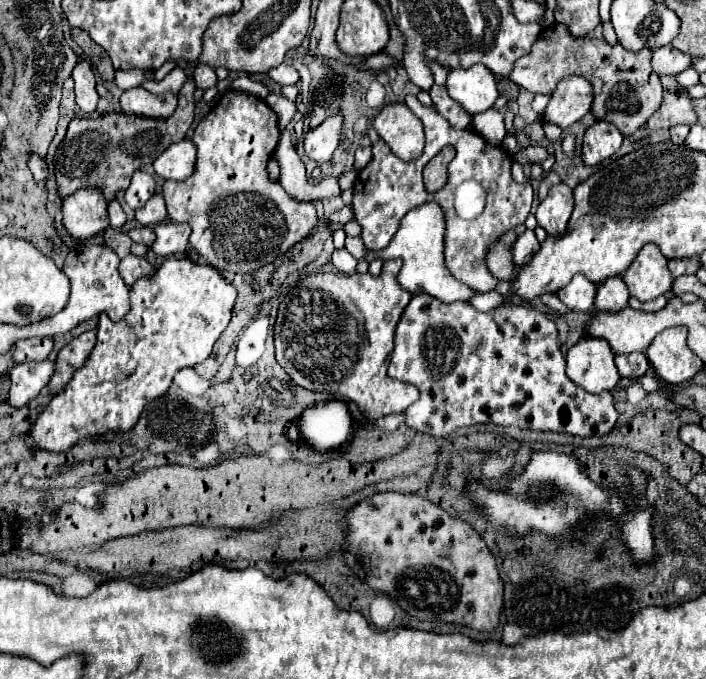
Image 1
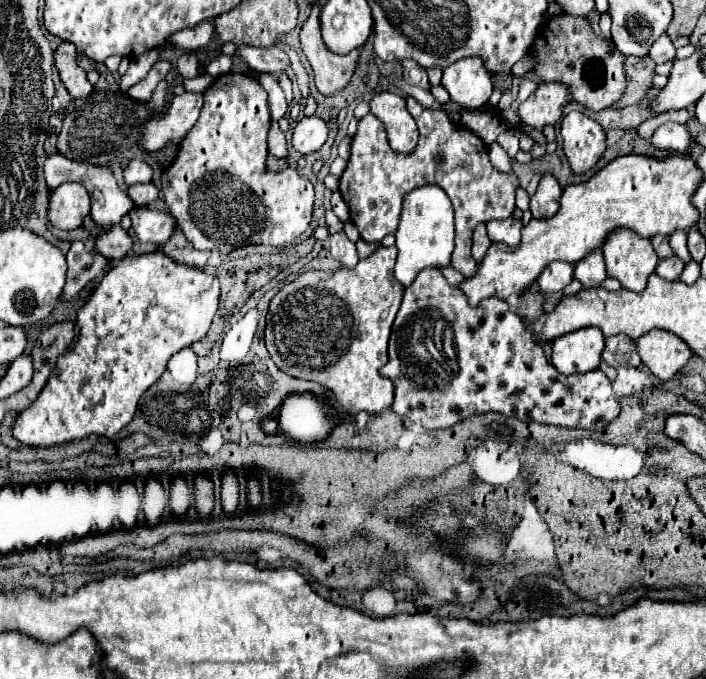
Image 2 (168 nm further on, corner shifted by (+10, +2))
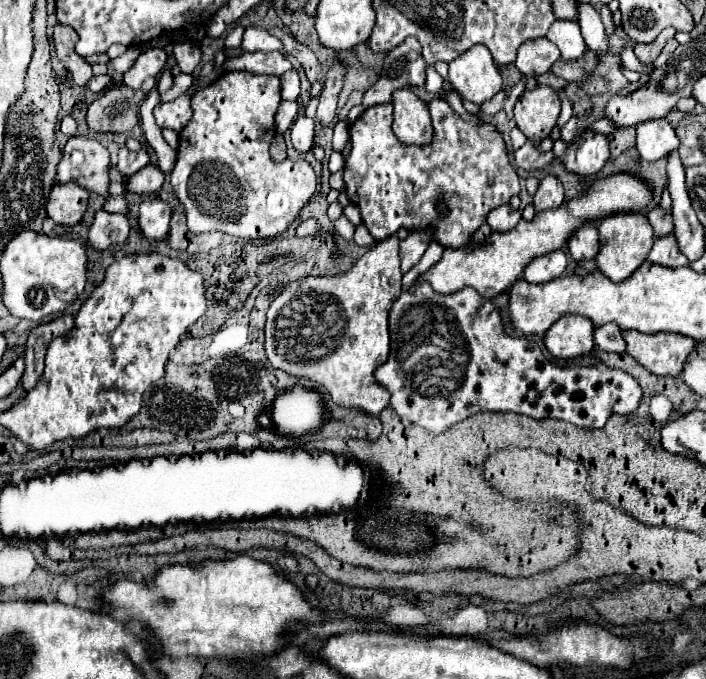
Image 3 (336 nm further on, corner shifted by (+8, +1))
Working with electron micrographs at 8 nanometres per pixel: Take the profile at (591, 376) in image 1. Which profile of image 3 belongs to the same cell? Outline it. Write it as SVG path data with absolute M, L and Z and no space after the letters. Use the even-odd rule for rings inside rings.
M562 316L556 320L554 328L544 334L544 344L548 352L558 358L578 358L594 348L594 326L586 316Z

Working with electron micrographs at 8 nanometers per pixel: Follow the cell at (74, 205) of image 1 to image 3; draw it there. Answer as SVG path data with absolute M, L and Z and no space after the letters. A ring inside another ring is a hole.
M54 184L46 212L60 226L74 226L82 220L88 204L88 192L80 184Z

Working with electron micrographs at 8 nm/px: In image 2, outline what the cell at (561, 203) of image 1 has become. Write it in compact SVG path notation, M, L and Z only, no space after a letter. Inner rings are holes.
M546 173L542 175L542 181L538 185L536 195L530 199L530 211L534 219L550 219L558 213L560 209L560 197L562 197L562 187L558 185L556 177Z

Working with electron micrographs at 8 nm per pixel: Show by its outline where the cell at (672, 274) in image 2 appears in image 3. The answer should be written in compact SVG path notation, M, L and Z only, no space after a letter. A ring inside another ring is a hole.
M672 232L668 236L660 236L660 238L654 240L654 246L652 246L650 254L648 254L648 260L654 262L654 264L670 266L670 268L688 266L688 258L680 252L678 242L676 242Z

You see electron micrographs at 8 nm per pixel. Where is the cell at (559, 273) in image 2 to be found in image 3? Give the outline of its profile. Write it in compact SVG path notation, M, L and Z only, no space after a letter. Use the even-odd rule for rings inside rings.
M550 252L548 256L536 256L528 268L524 268L524 280L530 284L544 284L564 274L566 256L564 252Z

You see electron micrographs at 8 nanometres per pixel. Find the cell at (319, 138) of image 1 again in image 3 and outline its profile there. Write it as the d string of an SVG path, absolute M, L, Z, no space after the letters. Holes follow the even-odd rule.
M298 116L290 128L290 138L298 152L308 152L314 146L314 120L308 116Z

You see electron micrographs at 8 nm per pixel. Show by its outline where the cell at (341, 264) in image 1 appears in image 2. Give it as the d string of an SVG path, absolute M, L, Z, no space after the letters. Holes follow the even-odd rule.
M338 233L338 235L330 235L328 241L326 241L328 249L330 249L330 255L342 263L342 267L356 267L358 263L358 255L356 255L356 245L344 235L344 233Z

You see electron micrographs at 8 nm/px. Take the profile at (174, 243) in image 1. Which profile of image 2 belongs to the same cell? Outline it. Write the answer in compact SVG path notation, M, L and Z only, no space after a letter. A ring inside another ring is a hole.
M136 207L130 213L130 219L136 237L142 243L154 243L158 247L162 247L176 229L176 221L172 215L148 207Z

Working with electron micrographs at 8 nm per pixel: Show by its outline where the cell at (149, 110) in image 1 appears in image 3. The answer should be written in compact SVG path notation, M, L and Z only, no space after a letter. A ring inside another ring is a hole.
M148 48L134 60L132 68L124 72L124 84L130 88L140 88L148 76L158 76L164 64L166 64L166 50Z

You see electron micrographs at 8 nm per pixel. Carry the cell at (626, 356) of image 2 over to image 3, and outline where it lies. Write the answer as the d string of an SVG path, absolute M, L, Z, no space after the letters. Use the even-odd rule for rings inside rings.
M604 324L600 328L594 328L594 344L604 352L624 352L626 342L620 334L618 324Z

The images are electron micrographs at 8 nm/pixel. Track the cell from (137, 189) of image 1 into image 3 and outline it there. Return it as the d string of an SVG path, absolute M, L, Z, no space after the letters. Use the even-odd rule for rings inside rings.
M122 144L120 150L118 150L118 172L120 172L124 178L132 176L132 174L138 172L140 168L144 168L148 162L150 162L150 156L148 156L148 152L146 152L144 148L138 150L138 152L134 152L134 150L130 150L126 144Z

